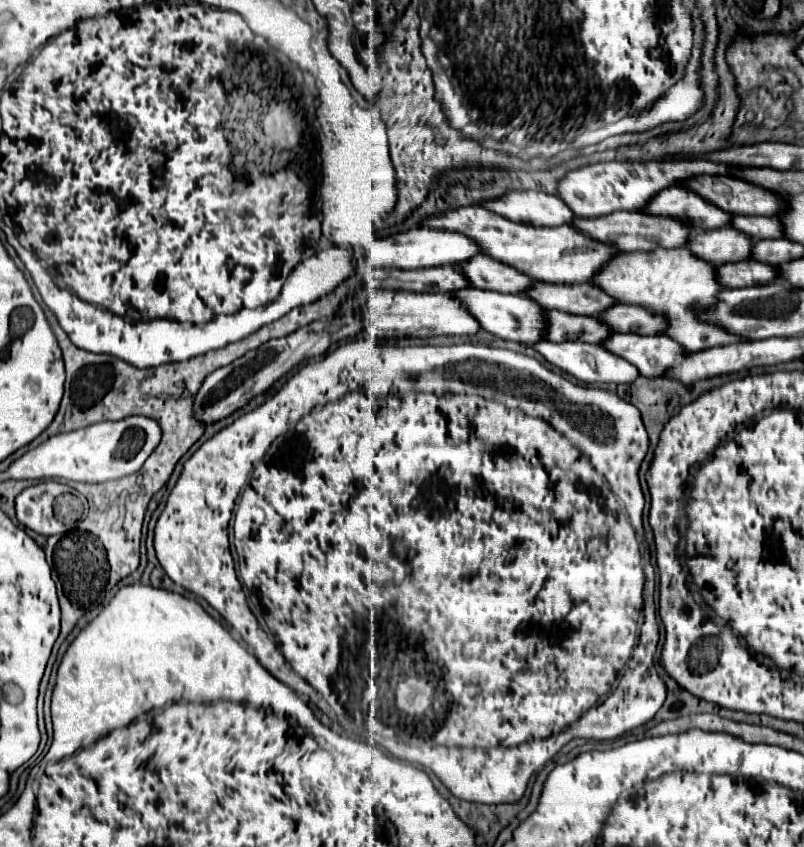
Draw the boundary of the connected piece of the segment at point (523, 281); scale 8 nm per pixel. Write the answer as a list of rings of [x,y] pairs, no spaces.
[[[483,254],[473,256],[465,262],[457,264],[469,284],[473,288],[481,290],[495,290],[503,294],[521,294],[531,286],[533,280],[529,280],[525,274],[519,274],[511,266],[503,266],[501,262],[495,262],[493,258],[487,258]]]

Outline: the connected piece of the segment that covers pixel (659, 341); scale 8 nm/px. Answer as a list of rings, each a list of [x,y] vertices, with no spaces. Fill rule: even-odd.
[[[611,332],[603,346],[607,352],[631,362],[641,376],[659,378],[671,362],[677,362],[685,352],[667,336],[639,336]]]

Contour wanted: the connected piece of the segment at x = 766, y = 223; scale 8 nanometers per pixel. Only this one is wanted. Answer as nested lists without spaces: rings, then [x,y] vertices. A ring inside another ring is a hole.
[[[737,216],[737,218],[731,218],[729,226],[747,234],[753,240],[783,238],[783,228],[781,228],[781,222],[779,222],[777,216],[771,216],[771,218],[767,218],[767,216],[757,216],[757,218]]]

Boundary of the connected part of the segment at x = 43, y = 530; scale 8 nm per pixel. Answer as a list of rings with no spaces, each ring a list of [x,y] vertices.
[[[41,482],[41,484],[25,488],[15,498],[15,510],[17,510],[19,524],[43,536],[67,532],[71,526],[59,522],[55,514],[55,500],[57,496],[63,496],[69,492],[73,490],[59,482]]]

